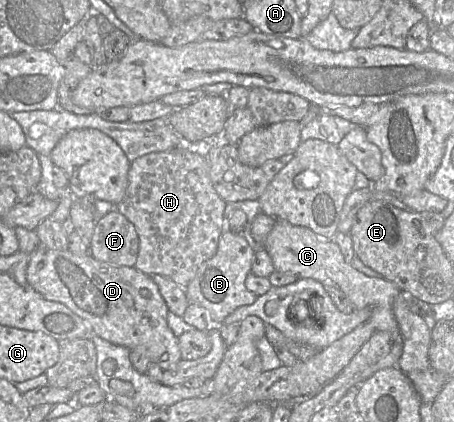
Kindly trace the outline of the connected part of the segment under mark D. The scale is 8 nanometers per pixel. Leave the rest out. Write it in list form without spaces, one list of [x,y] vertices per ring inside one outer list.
[[[39,243],[29,255],[26,279],[31,287],[43,298],[60,302],[81,317],[89,326],[92,335],[97,335],[115,345],[129,349],[142,348],[151,362],[163,371],[181,360],[178,337],[175,336],[167,322],[168,306],[157,284],[150,275],[134,266],[115,266],[98,261],[89,253],[77,255],[67,250],[51,250]]]

